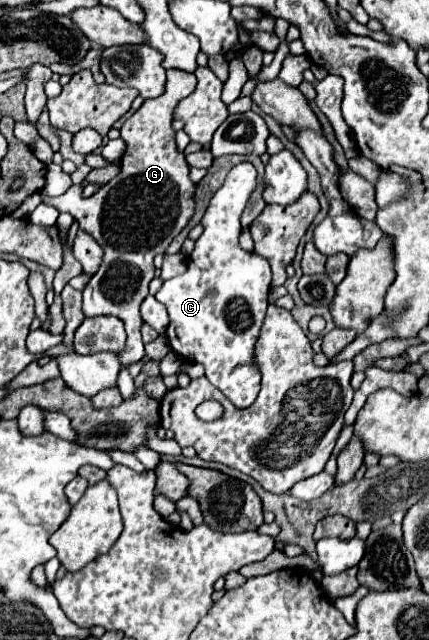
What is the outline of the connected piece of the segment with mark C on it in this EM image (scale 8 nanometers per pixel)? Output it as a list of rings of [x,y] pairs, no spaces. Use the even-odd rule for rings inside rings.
[[[241,162],[227,174],[223,186],[211,198],[203,214],[203,234],[189,256],[187,272],[165,280],[155,294],[167,306],[171,348],[189,362],[205,366],[207,380],[217,386],[237,408],[247,408],[259,394],[259,366],[255,364],[255,344],[267,310],[271,288],[271,266],[263,256],[245,252],[239,246],[241,214],[257,186],[257,170],[251,162]]]

